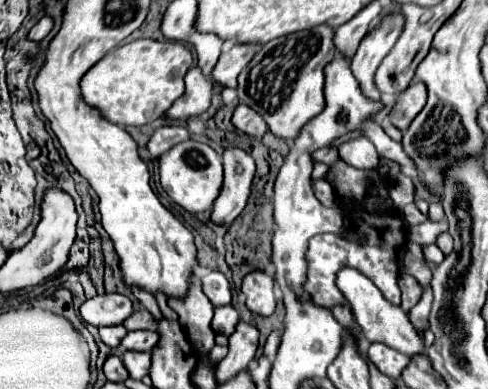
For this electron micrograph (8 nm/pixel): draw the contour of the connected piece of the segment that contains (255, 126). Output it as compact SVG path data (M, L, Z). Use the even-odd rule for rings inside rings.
M239 103L235 107L235 113L233 113L233 125L247 133L247 135L253 135L253 137L263 137L263 133L267 131L267 123L263 123L263 117L253 111L251 107Z

